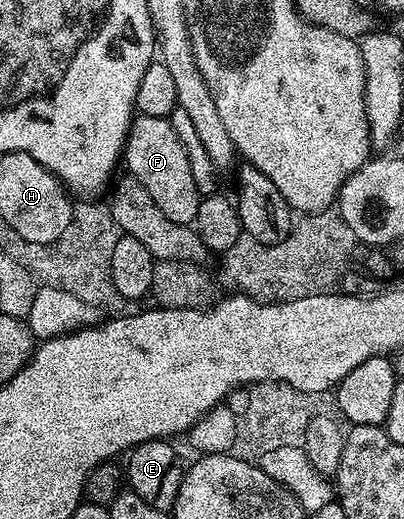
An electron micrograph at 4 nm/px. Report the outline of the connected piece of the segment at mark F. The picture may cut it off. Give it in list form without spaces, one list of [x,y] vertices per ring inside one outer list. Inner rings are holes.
[[[137,114],[128,131],[122,159],[125,164],[128,162],[127,174],[133,175],[138,181],[142,181],[146,193],[150,193],[150,197],[154,197],[158,209],[162,209],[162,213],[166,213],[166,217],[170,217],[170,221],[189,225],[195,224],[198,205],[202,196],[200,190],[194,185],[194,176],[190,173],[190,161],[186,158],[186,151],[182,149],[182,143],[178,141],[178,135],[174,133],[171,118],[163,119],[162,117],[146,117]]]

